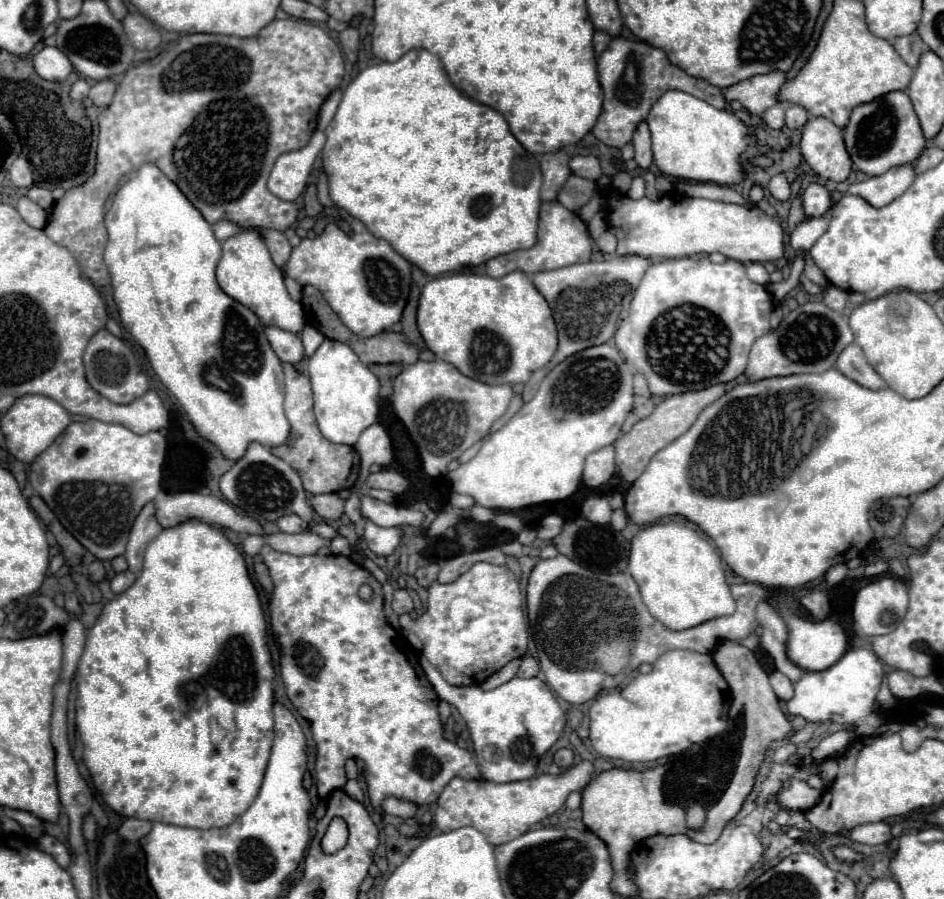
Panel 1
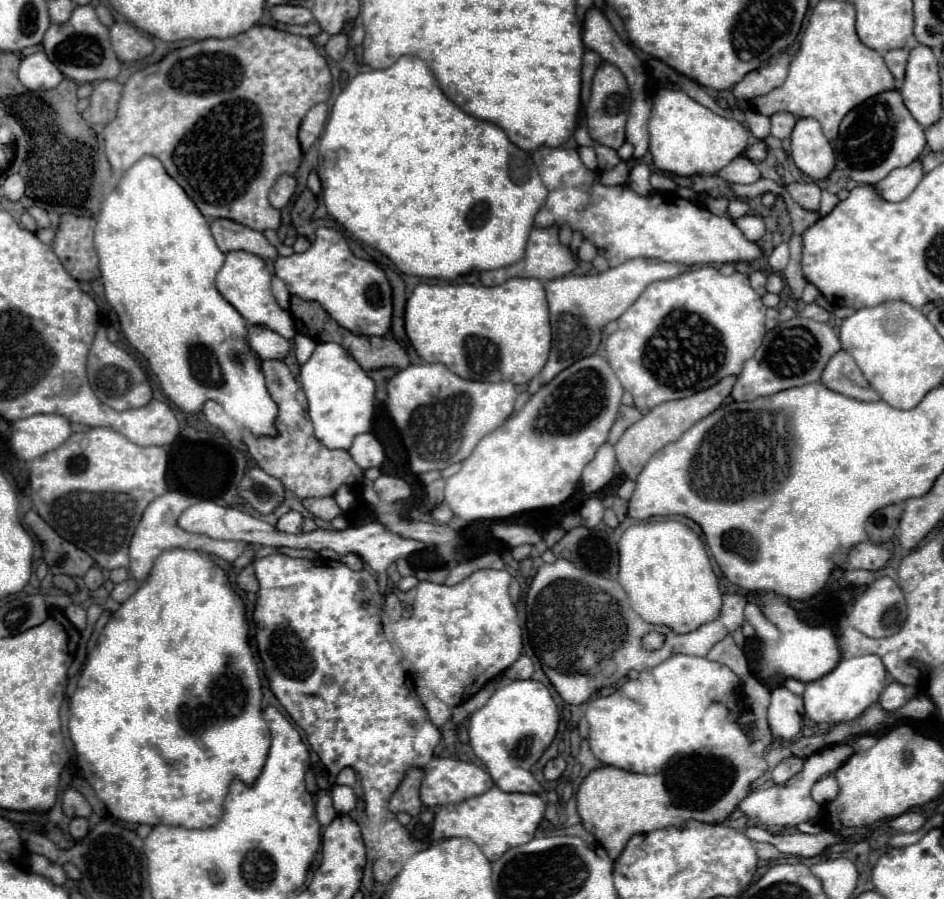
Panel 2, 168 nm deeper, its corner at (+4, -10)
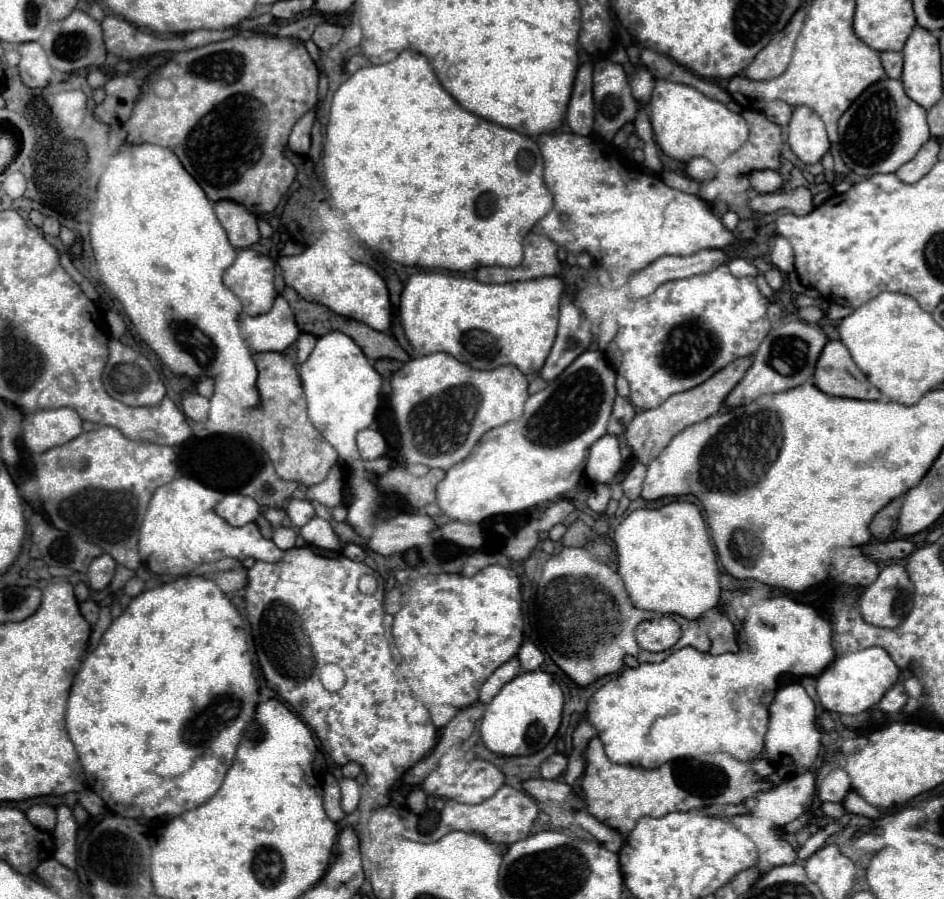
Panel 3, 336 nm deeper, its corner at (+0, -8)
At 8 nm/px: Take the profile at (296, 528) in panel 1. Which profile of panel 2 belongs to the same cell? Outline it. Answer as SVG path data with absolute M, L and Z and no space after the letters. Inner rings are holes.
M288 511L288 513L284 513L284 515L278 519L276 527L278 527L280 531L284 531L284 533L300 533L300 531L302 531L302 521L304 521L302 513L298 513L298 511Z

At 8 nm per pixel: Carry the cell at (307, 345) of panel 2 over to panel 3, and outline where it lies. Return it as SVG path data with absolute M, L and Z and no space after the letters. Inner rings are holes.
M300 333L296 343L298 343L298 363L302 363L312 353L312 349L316 345L316 337L310 335L310 333Z

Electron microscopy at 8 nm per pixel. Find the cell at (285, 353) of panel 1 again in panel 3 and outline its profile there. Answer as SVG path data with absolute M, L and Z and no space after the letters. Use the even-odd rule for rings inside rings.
M278 295L272 311L258 317L242 317L240 327L242 337L254 353L284 351L300 335L294 313L282 295Z

